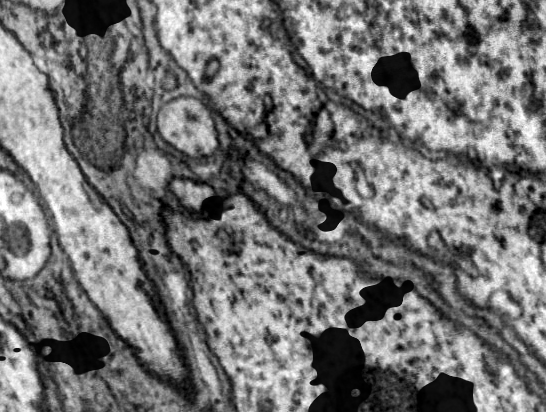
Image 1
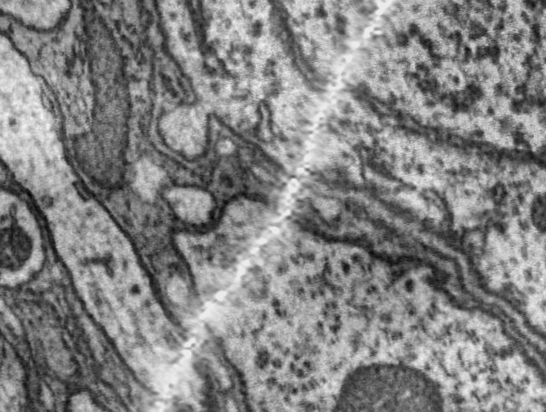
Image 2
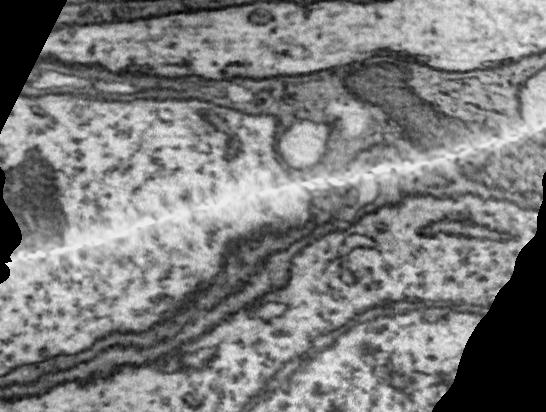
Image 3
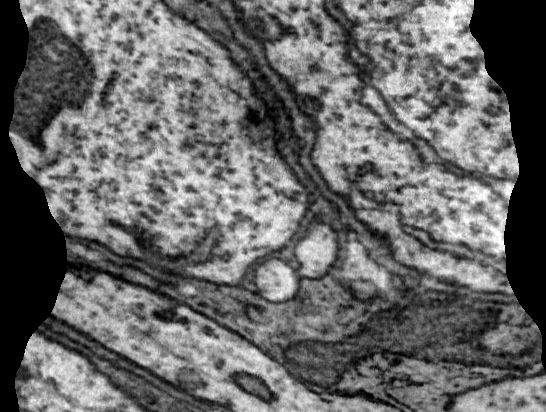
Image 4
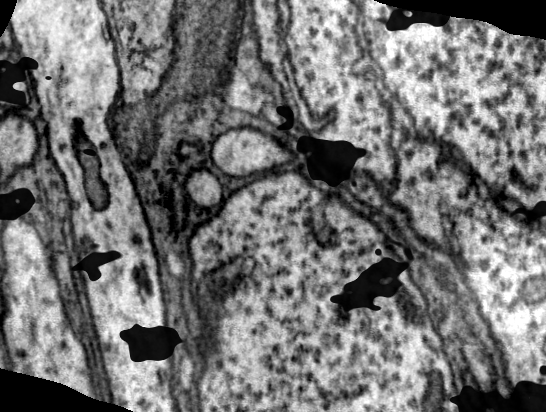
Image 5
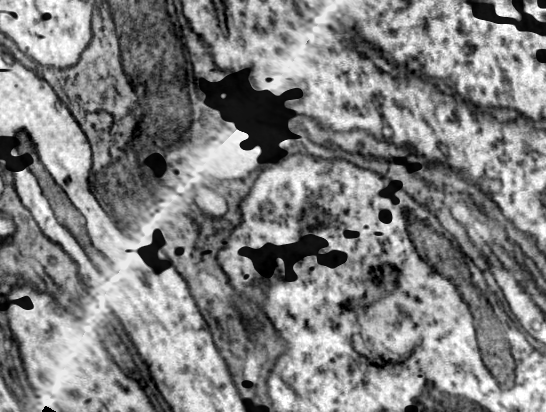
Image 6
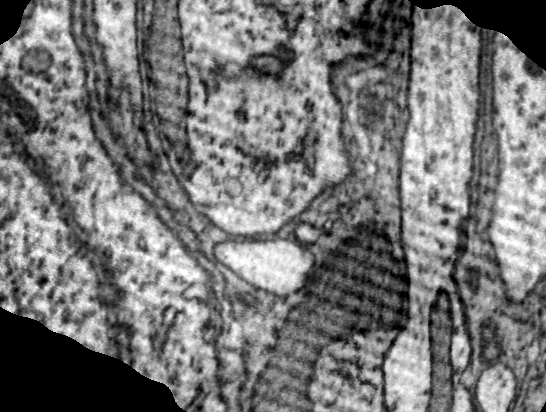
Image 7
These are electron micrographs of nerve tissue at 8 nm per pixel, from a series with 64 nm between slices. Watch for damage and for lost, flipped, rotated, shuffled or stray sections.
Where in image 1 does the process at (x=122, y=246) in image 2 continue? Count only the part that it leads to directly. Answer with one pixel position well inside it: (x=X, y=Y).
(x=14, y=98)

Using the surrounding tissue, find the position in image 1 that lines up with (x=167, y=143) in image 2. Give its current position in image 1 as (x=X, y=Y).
(x=171, y=136)

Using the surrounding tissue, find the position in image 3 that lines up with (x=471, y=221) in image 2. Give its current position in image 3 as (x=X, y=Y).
(x=176, y=367)

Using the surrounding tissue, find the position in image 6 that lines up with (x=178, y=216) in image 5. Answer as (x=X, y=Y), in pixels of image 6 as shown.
(x=190, y=234)

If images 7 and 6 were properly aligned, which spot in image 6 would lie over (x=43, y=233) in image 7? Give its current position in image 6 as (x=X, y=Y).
(x=459, y=51)

